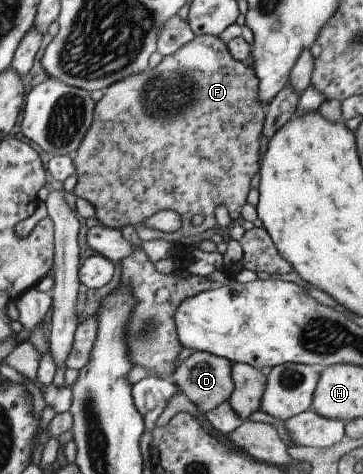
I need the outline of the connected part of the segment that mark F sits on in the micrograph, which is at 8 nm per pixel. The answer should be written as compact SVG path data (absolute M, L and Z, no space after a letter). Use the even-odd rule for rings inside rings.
M206 34L192 37L179 46L176 52L164 55L154 68L147 67L142 72L130 74L106 87L102 98L94 104L92 122L86 134L72 154L76 174L74 195L90 202L94 217L104 227L122 230L130 224L140 241L179 242L180 238L194 237L215 228L214 210L218 206L223 206L229 218L235 220L240 216L246 194L251 189L250 180L259 172L258 148L265 113L256 96L258 78L252 69L230 56L226 45L218 37ZM146 154L156 156L154 162L170 162L170 174L158 178L156 182L140 176L122 176L122 166L110 166L116 160L126 160L128 174L128 160L146 160ZM162 210L178 214L181 224L176 231L165 233L140 224ZM198 213L204 216L204 221L199 226L192 226L190 218Z

